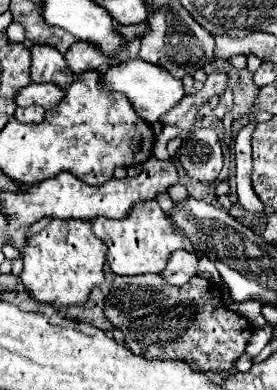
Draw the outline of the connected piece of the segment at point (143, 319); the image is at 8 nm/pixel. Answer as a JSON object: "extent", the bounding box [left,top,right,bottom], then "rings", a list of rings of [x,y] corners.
{"extent":[104,275,252,371],"rings":[[[136,275],[116,277],[110,293],[104,301],[104,315],[108,321],[126,335],[126,347],[144,355],[146,359],[184,359],[192,369],[198,371],[230,371],[234,361],[246,351],[252,337],[252,325],[246,319],[222,305],[220,291],[202,277],[192,277],[184,287],[168,287],[160,275]]]}

